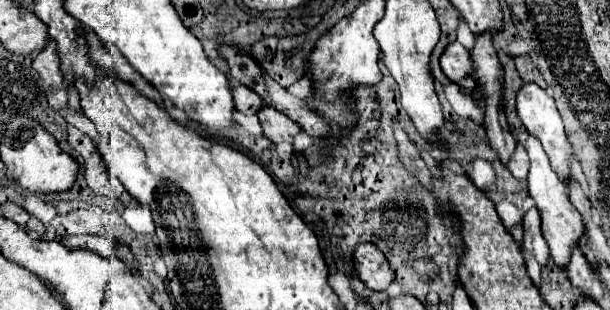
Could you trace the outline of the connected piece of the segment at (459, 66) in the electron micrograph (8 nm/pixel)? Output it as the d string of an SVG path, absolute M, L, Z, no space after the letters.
M451 42L445 52L441 54L441 68L445 76L459 84L461 88L473 90L477 86L477 80L473 76L473 60L467 48L463 48L459 42Z

